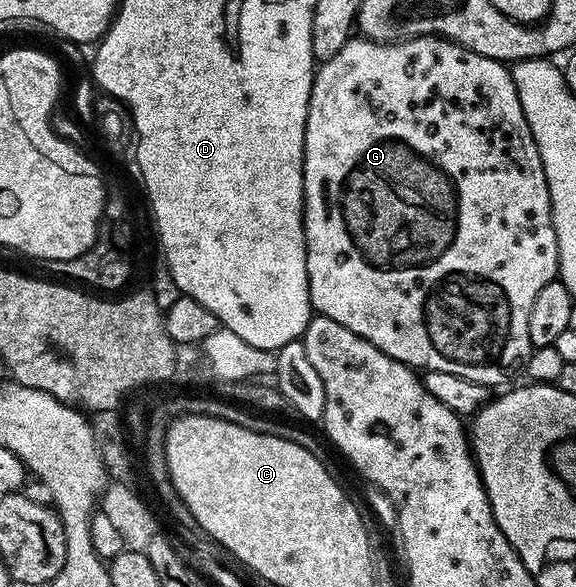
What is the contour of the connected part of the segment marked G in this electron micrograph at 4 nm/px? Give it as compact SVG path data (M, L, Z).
M416 36L410 40L396 42L382 42L364 38L351 38L335 54L335 58L324 61L316 69L313 78L313 89L309 95L309 113L305 119L305 169L303 170L303 186L305 198L303 201L303 215L305 217L305 257L307 258L307 282L309 283L309 303L314 313L331 318L339 322L339 326L347 326L359 338L371 342L383 354L395 358L399 362L409 365L414 370L443 370L447 374L455 374L459 378L467 378L471 382L479 382L486 386L501 384L509 380L517 371L526 367L527 361L534 351L529 341L527 322L531 314L531 305L535 303L535 294L547 286L547 282L558 279L559 265L557 263L557 235L553 225L553 203L549 197L549 183L545 177L545 167L537 149L535 138L531 134L531 126L523 114L523 106L519 102L519 94L515 90L513 73L500 60L492 60L483 54L475 54L475 50L467 50L454 40L444 40L441 36Z

